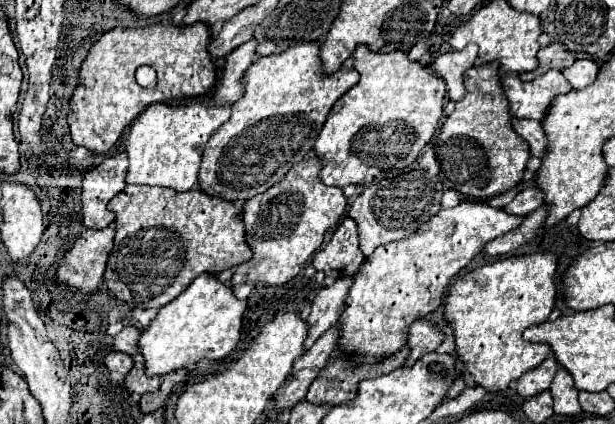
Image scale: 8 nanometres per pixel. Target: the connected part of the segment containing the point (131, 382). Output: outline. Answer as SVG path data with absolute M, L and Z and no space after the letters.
M135 362L133 370L125 376L125 386L133 394L145 394L145 392L155 392L161 386L161 376L157 378L147 378L147 372L143 370L141 362Z

